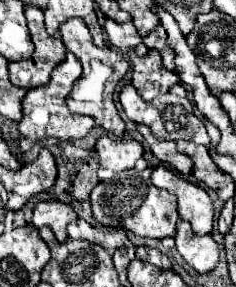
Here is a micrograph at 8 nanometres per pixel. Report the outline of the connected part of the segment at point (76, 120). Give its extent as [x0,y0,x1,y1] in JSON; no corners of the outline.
[19,51,95,149]

